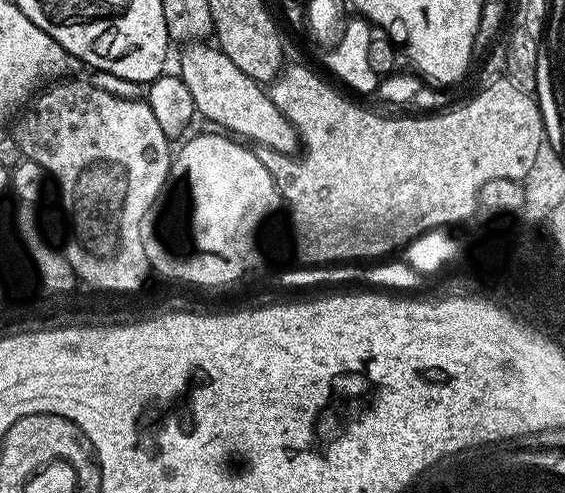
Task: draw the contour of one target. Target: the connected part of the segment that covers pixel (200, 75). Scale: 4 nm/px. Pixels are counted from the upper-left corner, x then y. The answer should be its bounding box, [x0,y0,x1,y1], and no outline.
[178,41,298,154]

